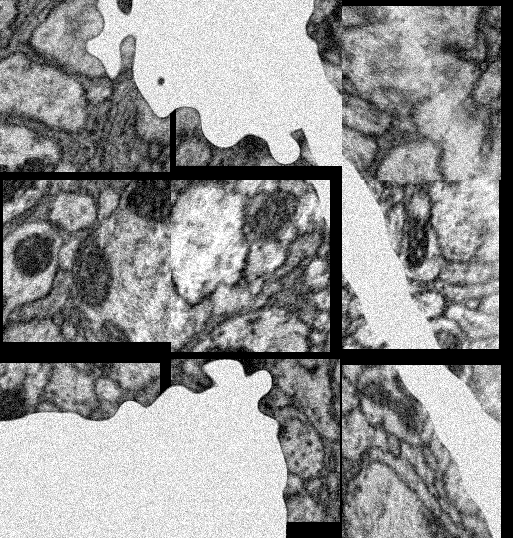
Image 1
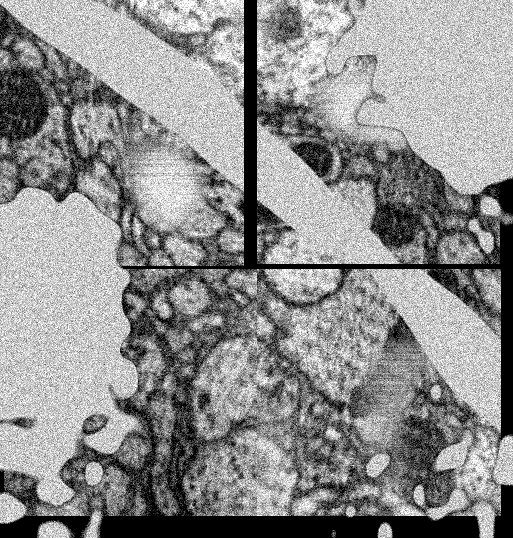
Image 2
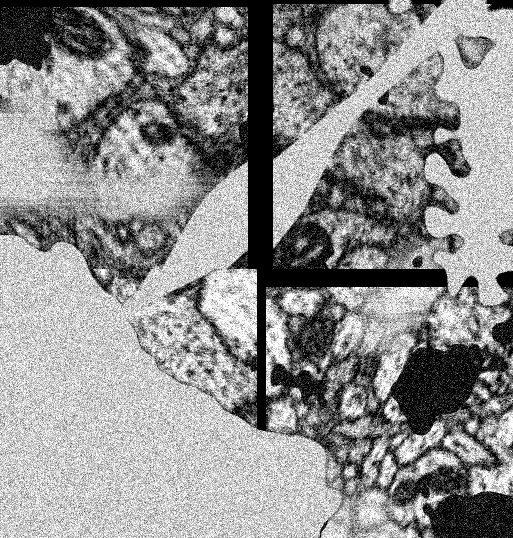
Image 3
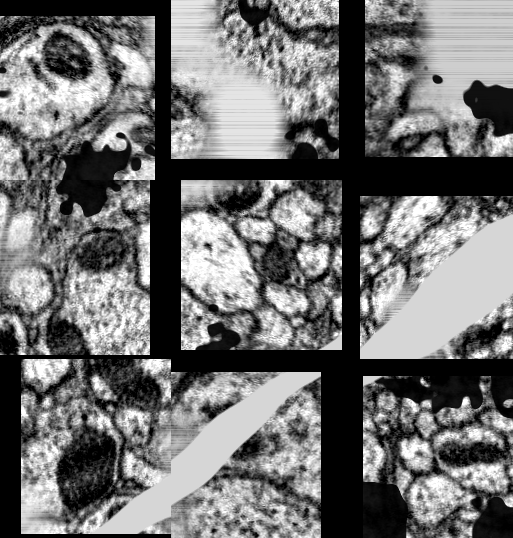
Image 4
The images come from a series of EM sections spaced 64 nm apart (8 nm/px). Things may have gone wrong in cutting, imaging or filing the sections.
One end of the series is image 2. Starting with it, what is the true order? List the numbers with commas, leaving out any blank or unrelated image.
2, 4, 3, 1

